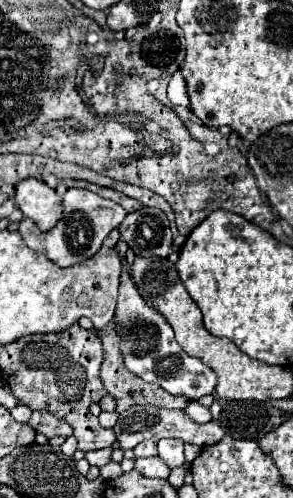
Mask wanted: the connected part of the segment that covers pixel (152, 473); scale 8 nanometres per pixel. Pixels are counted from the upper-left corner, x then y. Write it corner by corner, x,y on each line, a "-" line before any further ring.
146,457
146,459
136,459
134,469
150,479
166,479
170,475
170,467
160,459
160,457

